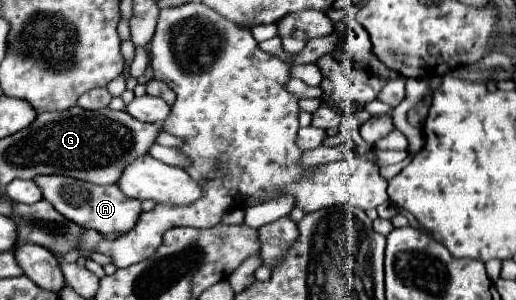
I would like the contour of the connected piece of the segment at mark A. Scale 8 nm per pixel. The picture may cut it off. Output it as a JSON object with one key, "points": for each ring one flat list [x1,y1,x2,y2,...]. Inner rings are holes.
{"points":[[41,174,41,176,35,176,33,182,41,188,43,198,47,202,51,202,53,208,61,216,67,216,67,220,71,220,83,228,93,228,101,234,113,234,113,232,125,234,127,230,131,230,131,226,135,226,135,220,141,214,141,202,123,196,123,192,117,186,99,188,95,184,91,186,87,182,81,182,81,180,69,178,69,176,61,176,61,174,49,174,49,176]]}

